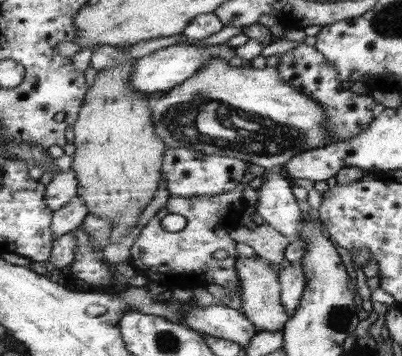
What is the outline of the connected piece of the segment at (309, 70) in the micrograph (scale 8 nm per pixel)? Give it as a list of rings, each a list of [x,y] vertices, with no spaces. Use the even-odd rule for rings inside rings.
[[[300,42],[300,45],[296,45],[294,49],[279,57],[280,61],[276,68],[282,74],[282,78],[300,89],[305,95],[310,95],[310,98],[314,98],[322,106],[324,110],[322,126],[328,132],[328,143],[324,146],[352,140],[370,128],[370,122],[374,118],[372,108],[376,101],[369,94],[358,95],[350,89],[342,89],[337,70],[326,62],[325,56],[317,50],[317,47]]]

